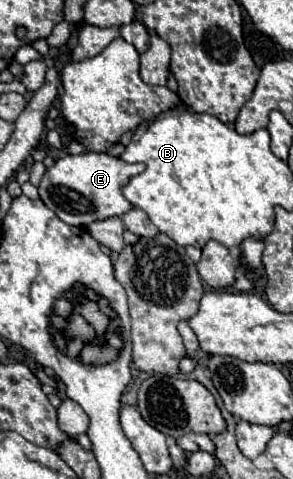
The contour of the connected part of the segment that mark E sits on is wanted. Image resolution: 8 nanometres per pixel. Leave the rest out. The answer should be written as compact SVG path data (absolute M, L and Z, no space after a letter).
M87 152L81 156L63 156L51 168L47 168L43 180L39 182L39 198L47 208L59 214L59 218L73 226L89 226L95 220L105 220L109 216L123 216L133 206L121 194L121 186L139 172L143 164L127 164L115 156Z

